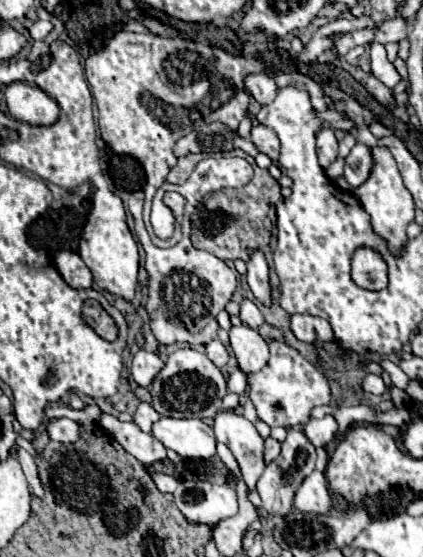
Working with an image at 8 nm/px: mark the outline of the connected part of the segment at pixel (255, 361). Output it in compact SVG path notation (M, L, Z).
M238 326L230 330L230 346L238 360L240 370L250 376L262 370L268 362L268 344L250 326Z

